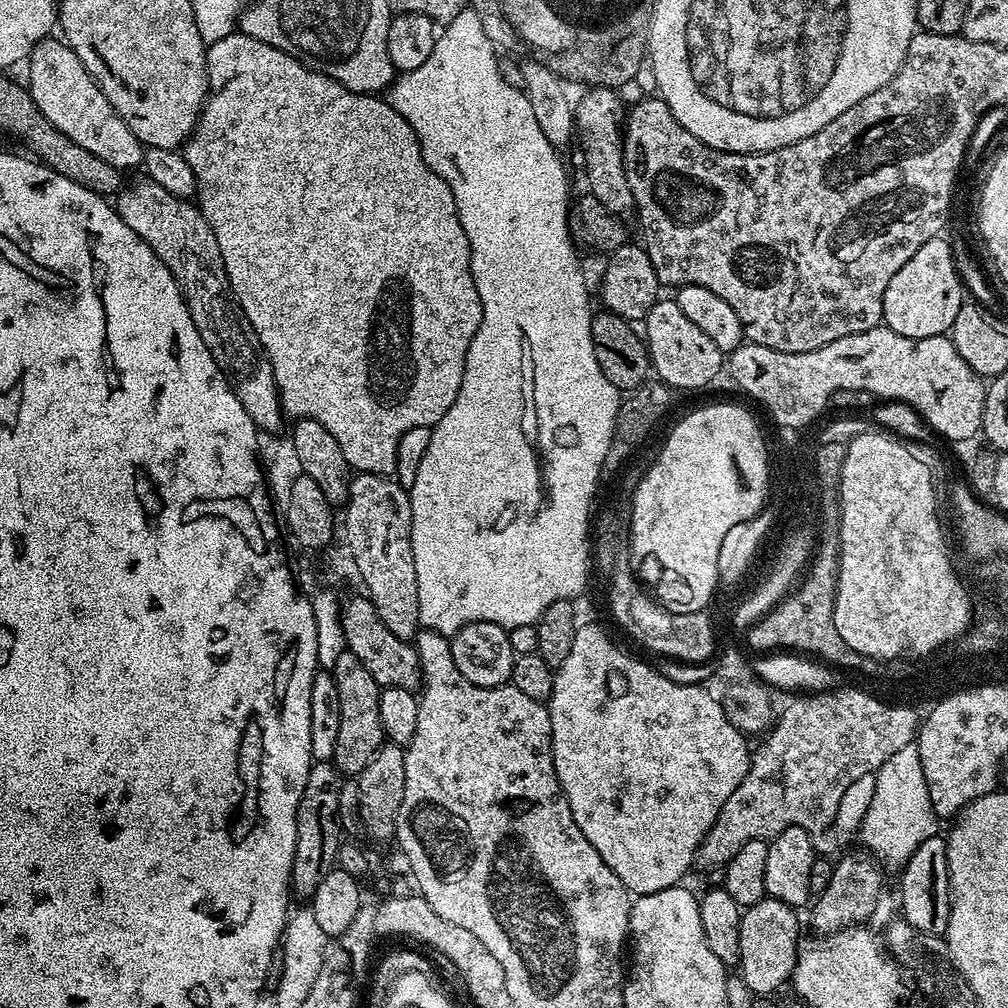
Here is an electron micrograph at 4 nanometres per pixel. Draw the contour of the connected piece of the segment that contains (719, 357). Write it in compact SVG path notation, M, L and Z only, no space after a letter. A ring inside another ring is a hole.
M657 299L642 321L642 337L651 360L651 371L657 381L667 384L673 390L681 388L684 392L692 392L695 388L704 388L722 372L726 364L725 353L720 352L718 346L710 342L710 337L698 330L690 318L686 318L686 314L682 314L675 299L664 299Z

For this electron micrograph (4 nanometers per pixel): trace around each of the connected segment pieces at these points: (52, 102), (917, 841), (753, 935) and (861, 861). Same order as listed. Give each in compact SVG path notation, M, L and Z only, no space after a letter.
M45 38L34 47L28 55L28 80L26 87L32 101L42 110L42 114L66 138L78 142L85 150L90 150L94 158L110 162L110 166L127 170L139 169L144 162L145 145L122 122L122 118L110 106L106 94L94 82L94 78L82 66L78 54L63 39Z
M915 743L902 746L898 754L891 756L876 776L874 798L860 823L858 840L885 869L903 869L904 863L918 850L926 838L937 835L938 817L930 806L930 794L926 790L926 778L922 774L922 758Z
M765 898L743 909L740 918L742 954L738 975L750 986L753 997L768 998L780 987L787 985L796 969L796 957L800 954L800 920L797 909L771 898Z
M859 850L853 856L841 855L833 863L830 874L830 886L822 890L815 897L812 908L813 933L827 938L835 932L841 932L847 928L864 926L869 923L868 919L876 912L876 903L880 900L880 887L884 884L885 873L881 865L867 851Z

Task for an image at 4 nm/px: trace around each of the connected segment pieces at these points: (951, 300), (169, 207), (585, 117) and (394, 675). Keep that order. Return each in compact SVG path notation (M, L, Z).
M943 235L934 237L918 254L890 278L884 295L883 323L902 338L934 338L951 333L958 310L966 303L966 292L956 272L956 256Z
M141 178L127 188L128 185L115 197L117 214L130 230L134 230L134 234L138 234L138 238L142 238L142 242L146 242L146 246L150 246L150 250L154 250L156 257L176 279L194 318L194 326L198 326L198 334L202 334L202 342L206 342L214 362L228 379L228 385L257 429L277 433L281 429L282 409L274 370L262 342L258 342L258 334L254 334L254 326L250 326L246 314L232 299L232 287L214 230L210 230L206 218L191 199L176 197L152 180Z
M592 86L588 92L576 104L576 132L578 133L578 144L584 147L584 164L588 167L588 188L587 191L606 210L610 210L618 217L627 217L627 212L631 213L636 206L636 199L630 190L630 182L626 182L626 170L624 169L624 125L626 123L626 104L620 101L620 92L599 86Z
M359 595L350 597L348 601L345 599L340 606L340 625L347 651L352 652L354 658L358 658L358 662L362 662L362 666L366 666L366 670L370 670L374 682L378 682L381 688L401 688L407 692L416 692L421 687L422 677L420 659L415 647L409 641L398 638L398 634L386 630L386 626L382 626L382 618L378 618L378 610L374 610L372 601L368 599L367 595Z

